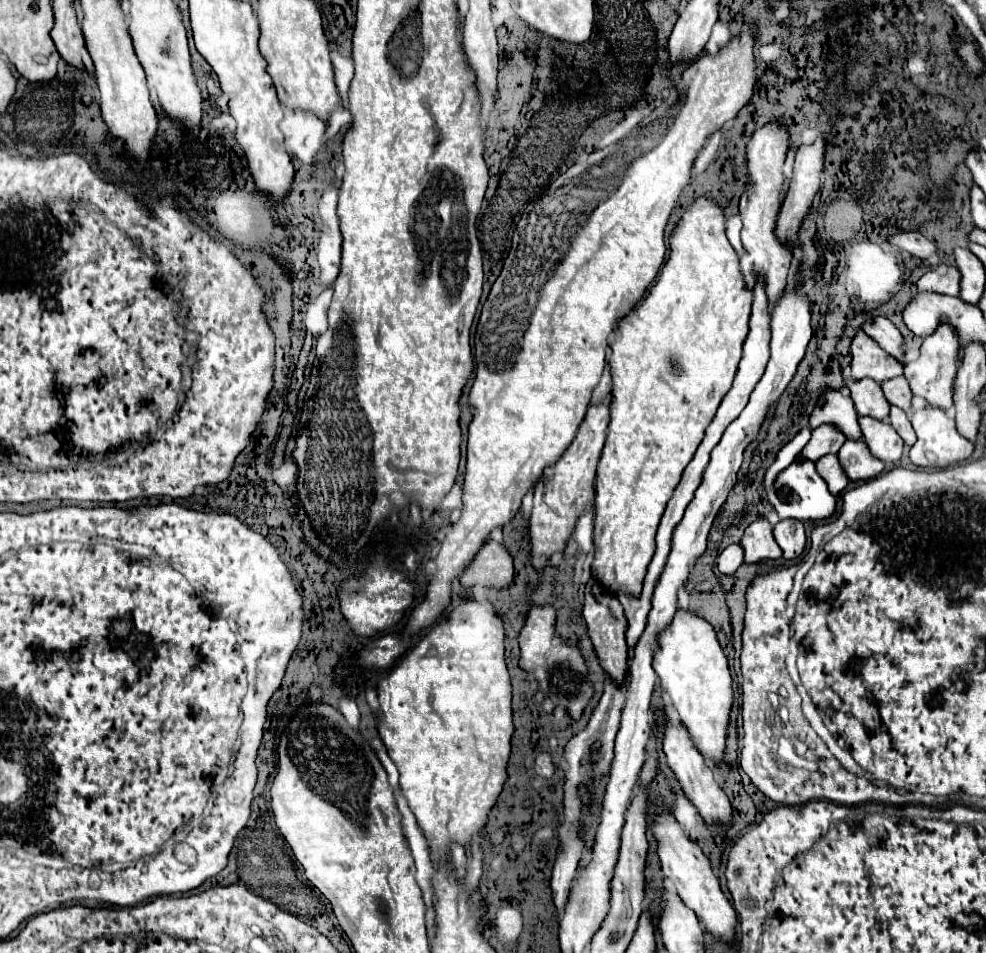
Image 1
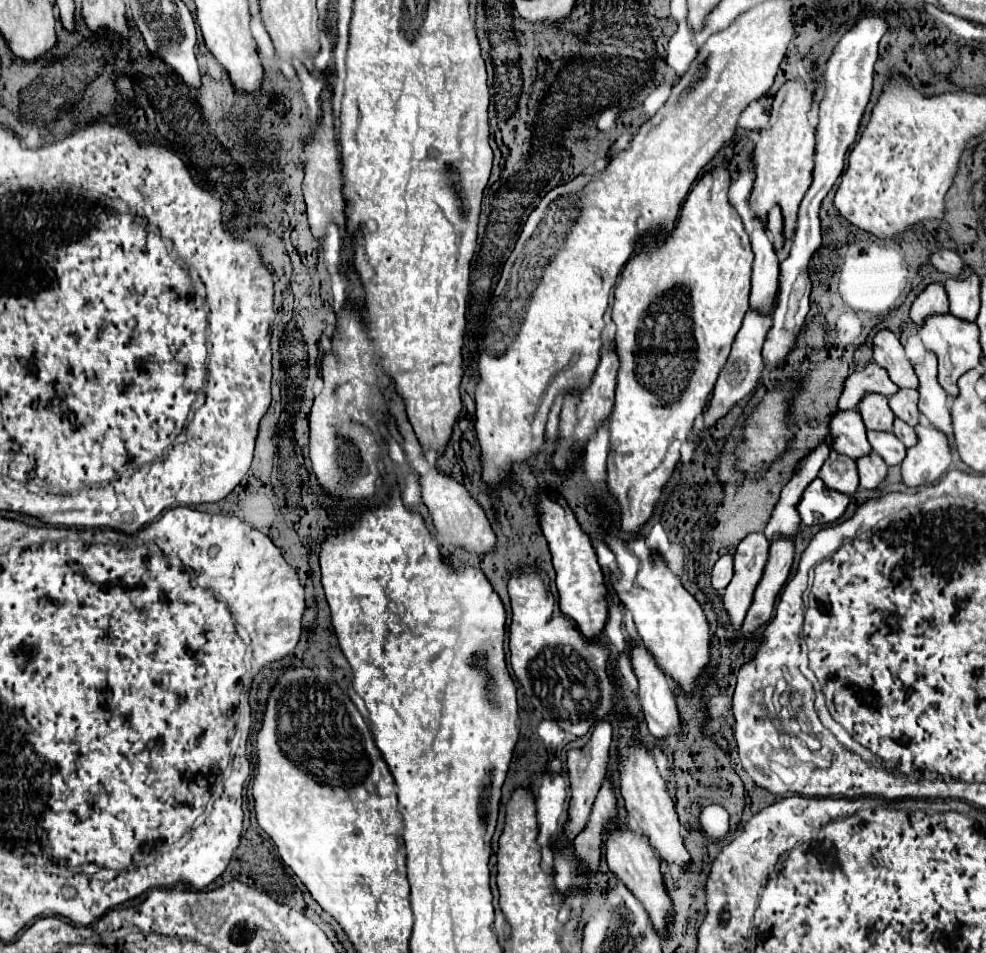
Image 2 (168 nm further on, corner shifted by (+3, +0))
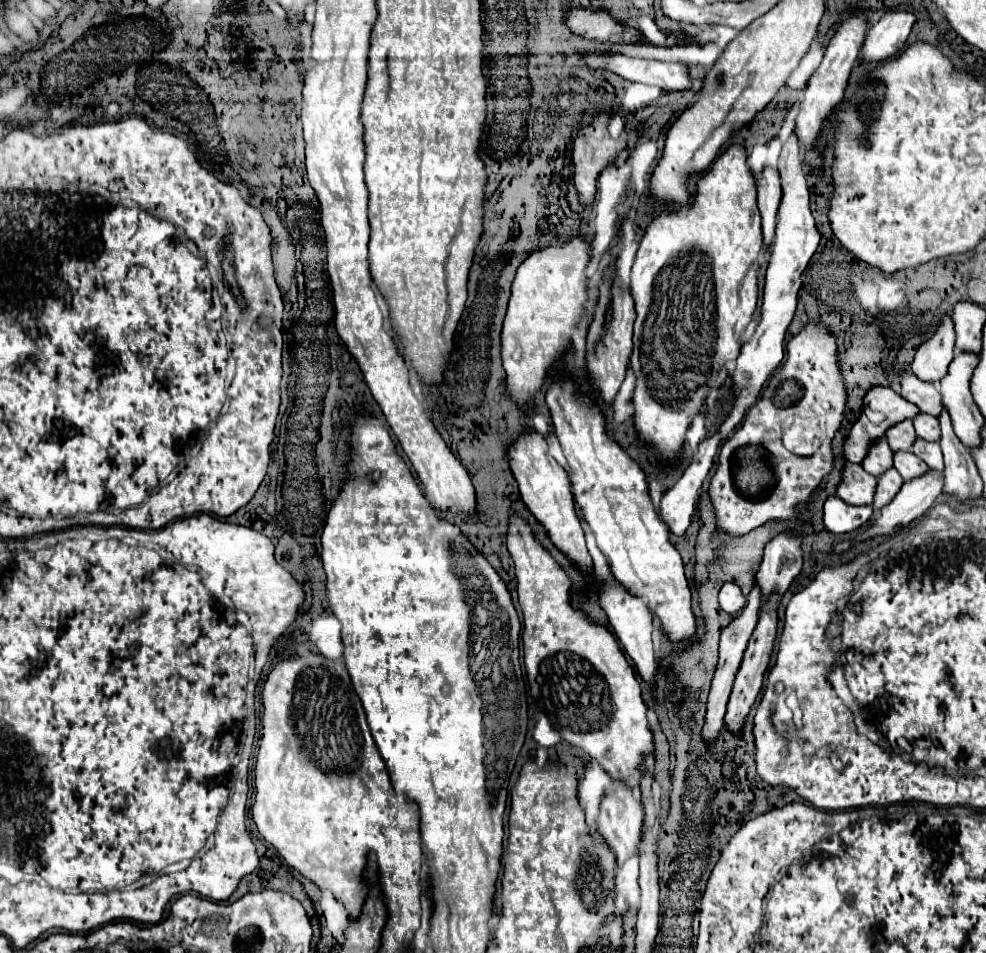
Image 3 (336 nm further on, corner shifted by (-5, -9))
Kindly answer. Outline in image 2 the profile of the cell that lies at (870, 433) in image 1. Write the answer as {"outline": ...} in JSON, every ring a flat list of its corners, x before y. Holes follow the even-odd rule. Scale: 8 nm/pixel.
{"outline":[[870,430,868,440,874,452,880,454,888,466,902,464,902,460,906,458,906,446,892,432,872,432]]}

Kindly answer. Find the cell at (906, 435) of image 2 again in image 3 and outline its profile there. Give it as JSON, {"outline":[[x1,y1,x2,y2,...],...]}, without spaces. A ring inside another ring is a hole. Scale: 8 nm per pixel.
{"outline":[[918,439,912,445,912,453,916,457,920,457,928,467,942,471,942,451,940,451,940,445,938,443,930,443,930,441]]}

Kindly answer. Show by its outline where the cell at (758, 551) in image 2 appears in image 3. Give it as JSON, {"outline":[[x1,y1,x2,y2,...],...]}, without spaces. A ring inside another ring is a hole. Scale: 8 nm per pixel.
{"outline":[[754,583,748,597,746,597,746,605,742,607,742,611,738,615,734,615,734,619,726,625,726,629,722,631,720,637,720,659,718,659,718,667,716,667,716,675,712,679,712,689,710,689,710,697,708,697,708,711,706,711,706,725,704,725,704,739,712,745,714,739,718,737,718,731,722,727,724,715,726,715,726,705,728,705,728,697,732,693,732,685,734,685,734,677,738,673,738,667,742,663,748,639,758,623,758,611,760,611,760,599,762,599,762,591,760,585]]}

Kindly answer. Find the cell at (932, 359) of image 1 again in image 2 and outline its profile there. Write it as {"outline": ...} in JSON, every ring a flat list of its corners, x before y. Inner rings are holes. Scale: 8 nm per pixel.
{"outline":[[932,352,926,354,924,364,916,366,916,376,920,380,920,412,930,420,934,428,938,428,942,434,946,434,948,444,954,448,954,434,952,434,952,420,950,420,950,408,948,408,948,394,938,384,936,376,936,356]]}

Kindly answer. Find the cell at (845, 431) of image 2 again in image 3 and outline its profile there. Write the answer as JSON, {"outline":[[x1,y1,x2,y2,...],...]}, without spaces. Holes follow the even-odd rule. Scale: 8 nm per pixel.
{"outline":[[878,439,868,447,864,461,860,463,870,475,878,477,892,467,892,449,886,445,886,439]]}

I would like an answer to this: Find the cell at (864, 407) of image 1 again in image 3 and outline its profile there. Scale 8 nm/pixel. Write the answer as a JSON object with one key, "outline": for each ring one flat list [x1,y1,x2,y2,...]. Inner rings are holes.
{"outline":[[904,419,886,431,886,441,892,451,908,451,914,439,916,439,916,433,910,419]]}

